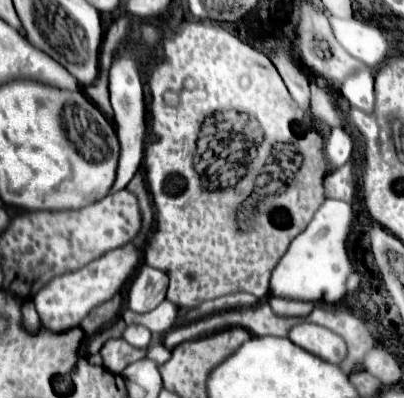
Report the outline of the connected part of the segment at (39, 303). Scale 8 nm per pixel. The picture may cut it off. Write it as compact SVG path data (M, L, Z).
M129 243L129 245L123 245L119 249L105 253L103 257L95 259L93 263L85 265L79 271L55 277L37 295L33 295L33 303L37 307L37 313L41 317L43 327L49 327L49 331L69 331L73 327L79 327L79 323L95 307L111 301L117 293L121 293L125 283L139 269L141 261L143 261L143 251L137 245Z

